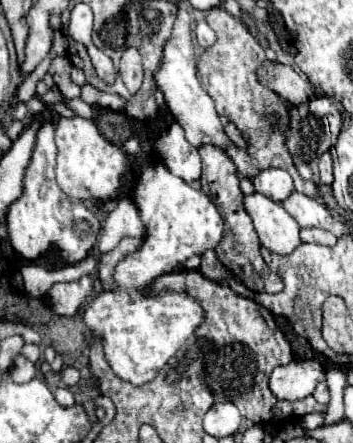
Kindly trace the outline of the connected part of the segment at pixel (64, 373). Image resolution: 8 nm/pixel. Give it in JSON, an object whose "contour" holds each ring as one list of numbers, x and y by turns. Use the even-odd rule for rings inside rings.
{"contour":[[74,367,63,369,60,374,64,385,67,385,67,387,71,387,71,389,73,389,73,387,77,387,79,385,80,375]]}

